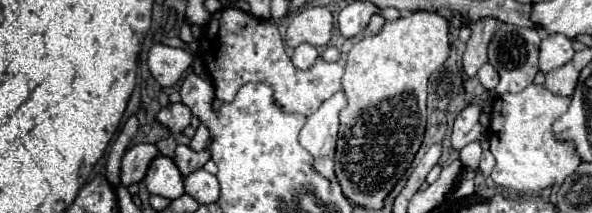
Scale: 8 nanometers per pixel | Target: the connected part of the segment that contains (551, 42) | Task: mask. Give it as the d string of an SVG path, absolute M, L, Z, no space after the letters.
M545 35L541 41L541 53L539 53L539 69L543 73L549 73L573 57L571 41L565 35Z

